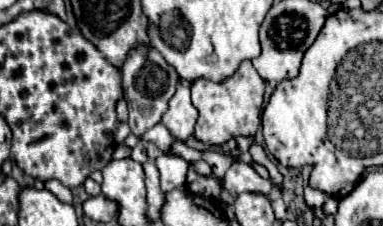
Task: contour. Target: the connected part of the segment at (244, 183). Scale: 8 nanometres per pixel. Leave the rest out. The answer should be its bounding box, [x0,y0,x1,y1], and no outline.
[223,161,271,195]

